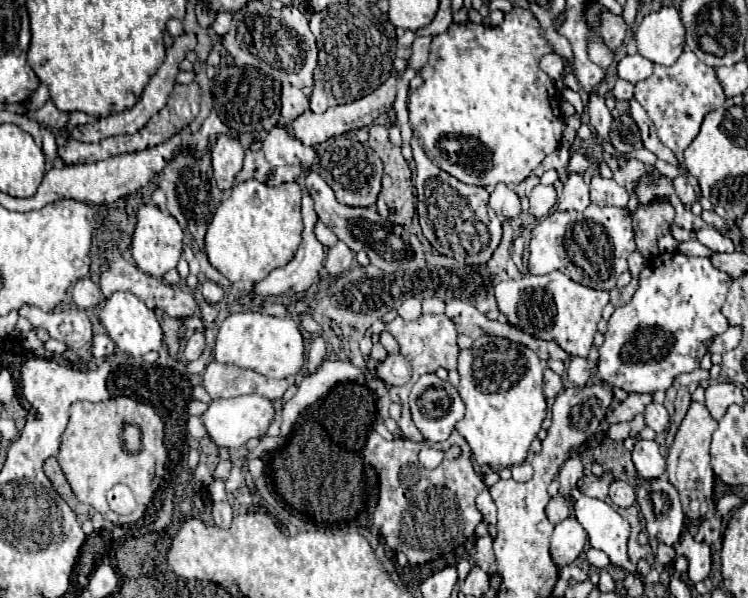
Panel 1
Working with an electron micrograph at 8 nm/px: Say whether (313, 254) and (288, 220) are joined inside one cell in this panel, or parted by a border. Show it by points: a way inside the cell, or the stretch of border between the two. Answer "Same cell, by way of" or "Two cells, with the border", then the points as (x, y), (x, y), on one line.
Two cells, with the border (264, 279), (275, 269), (285, 267), (293, 259), (301, 244), (304, 227), (302, 222), (302, 191), (304, 190)

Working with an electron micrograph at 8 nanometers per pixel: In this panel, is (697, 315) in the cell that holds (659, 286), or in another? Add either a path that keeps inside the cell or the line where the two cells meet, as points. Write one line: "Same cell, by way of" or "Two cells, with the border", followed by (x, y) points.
Same cell, by way of (688, 280), (698, 300)

